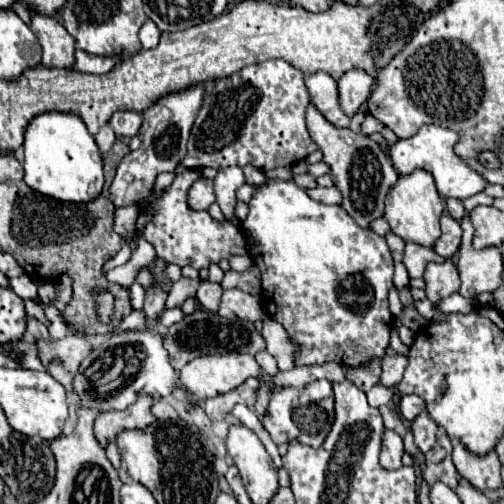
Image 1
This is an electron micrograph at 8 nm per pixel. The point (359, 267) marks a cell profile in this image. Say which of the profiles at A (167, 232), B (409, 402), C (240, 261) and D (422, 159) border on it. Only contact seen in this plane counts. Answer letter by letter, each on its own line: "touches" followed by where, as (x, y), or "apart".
A: touches (245, 237)
B: apart
C: touches (252, 258)
D: apart

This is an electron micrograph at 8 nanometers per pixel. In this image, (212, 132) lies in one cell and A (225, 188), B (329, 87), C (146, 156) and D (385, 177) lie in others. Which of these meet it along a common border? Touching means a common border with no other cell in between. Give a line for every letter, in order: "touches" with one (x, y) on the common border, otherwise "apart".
A: touches (231, 165)
B: touches (306, 89)
C: touches (191, 129)
D: touches (307, 128)

